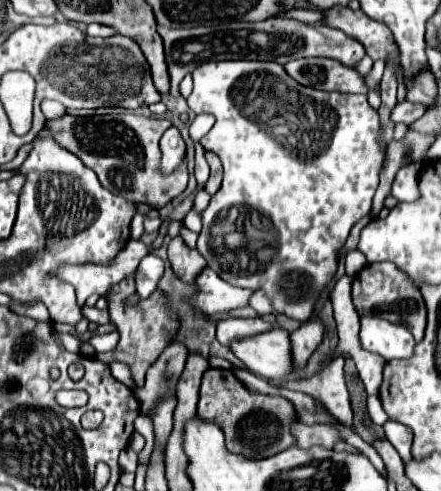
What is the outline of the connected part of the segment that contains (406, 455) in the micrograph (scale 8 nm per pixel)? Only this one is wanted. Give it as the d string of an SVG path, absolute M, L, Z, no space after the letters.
M388 420L382 428L384 428L384 434L390 440L390 444L398 450L400 458L404 462L408 462L412 458L412 454L410 454L410 448L412 448L412 430L408 426L404 426L400 422L392 422L392 420Z

